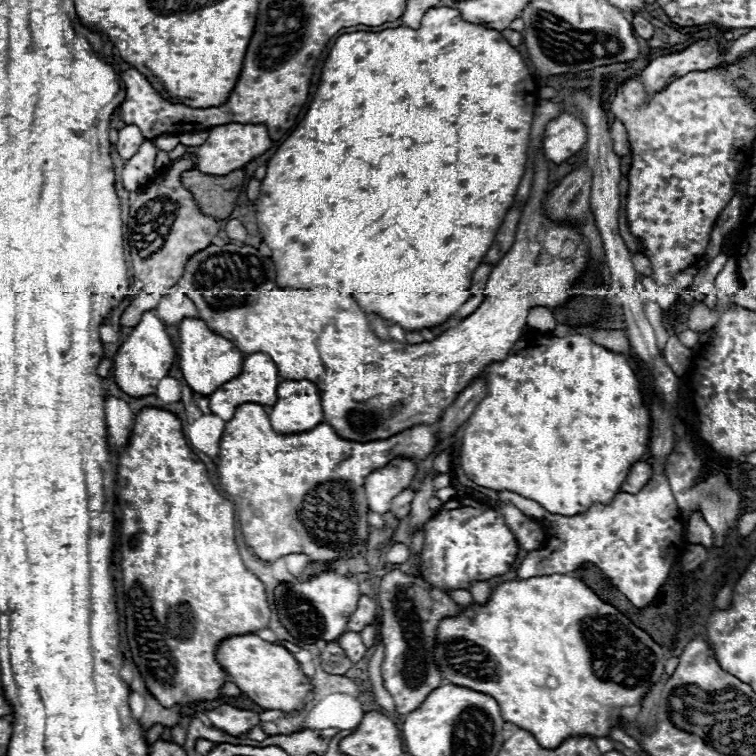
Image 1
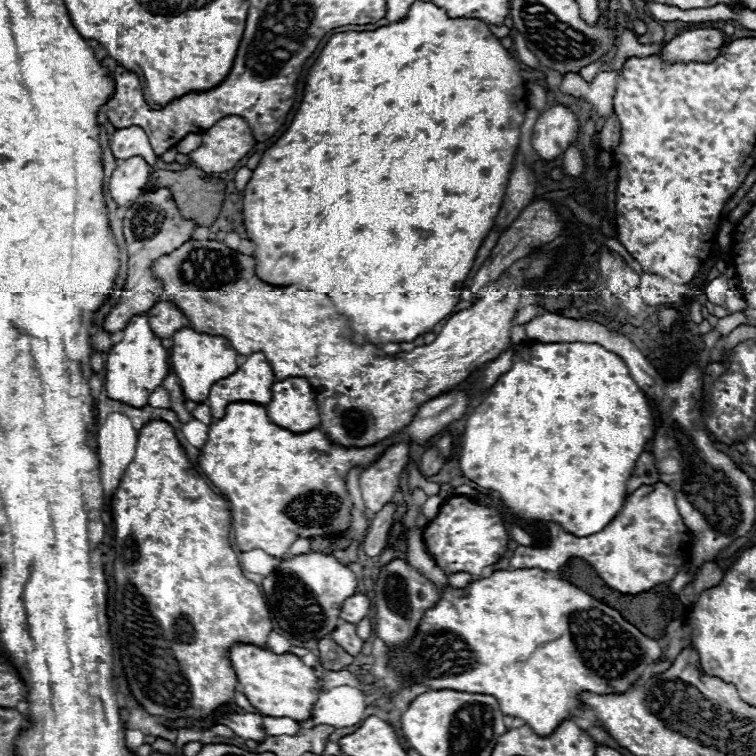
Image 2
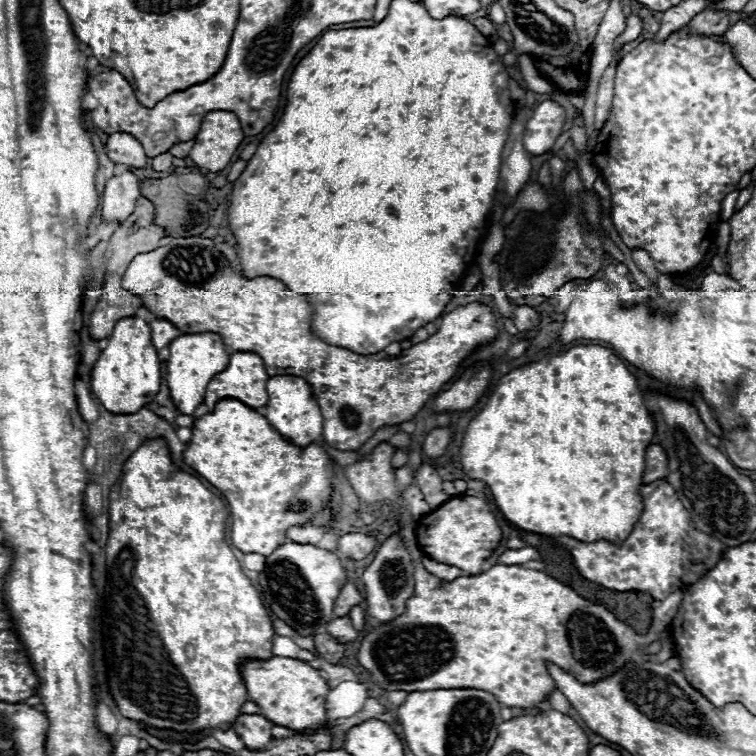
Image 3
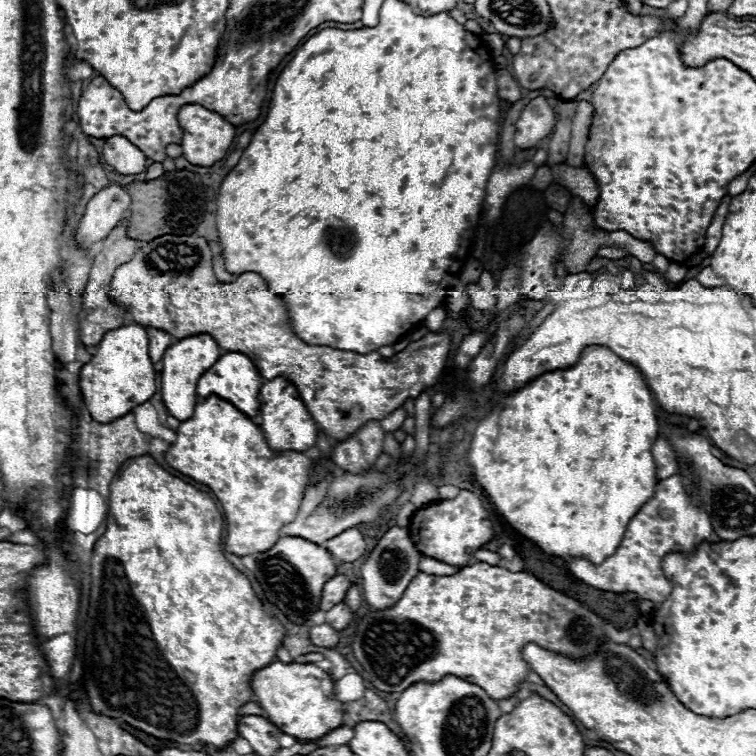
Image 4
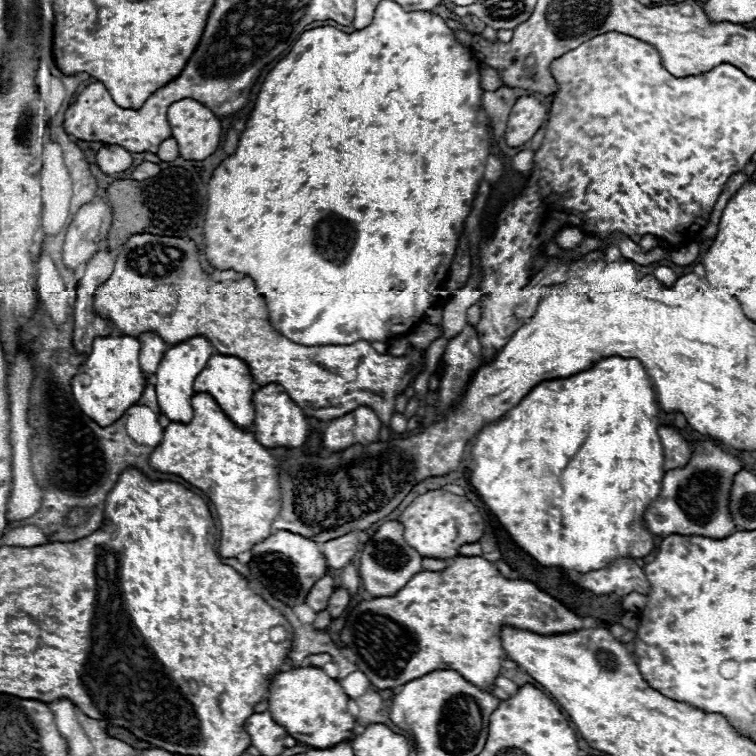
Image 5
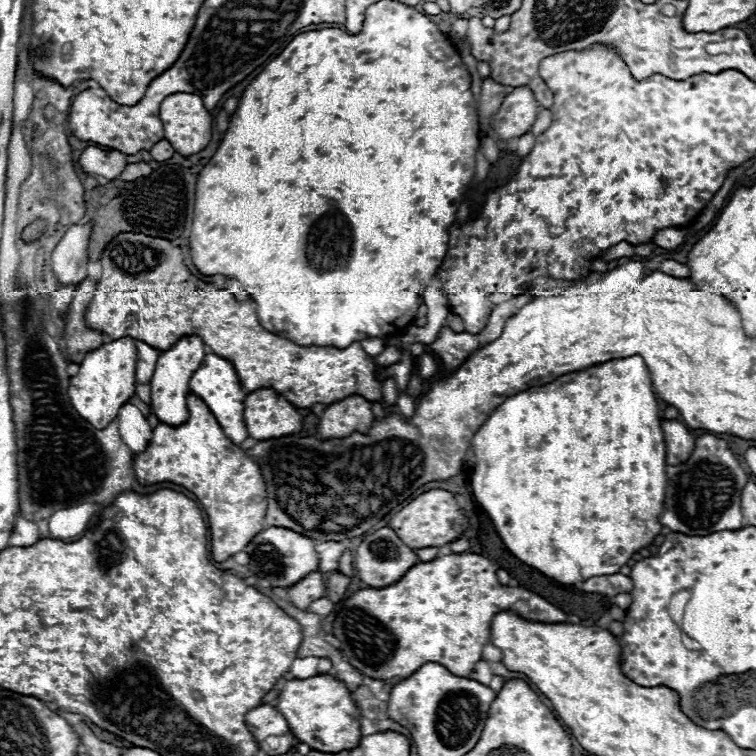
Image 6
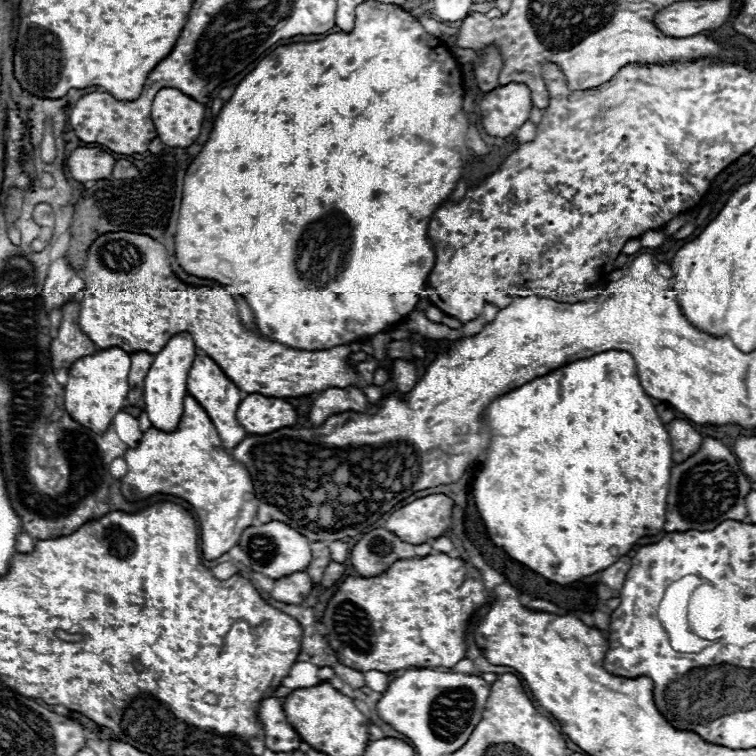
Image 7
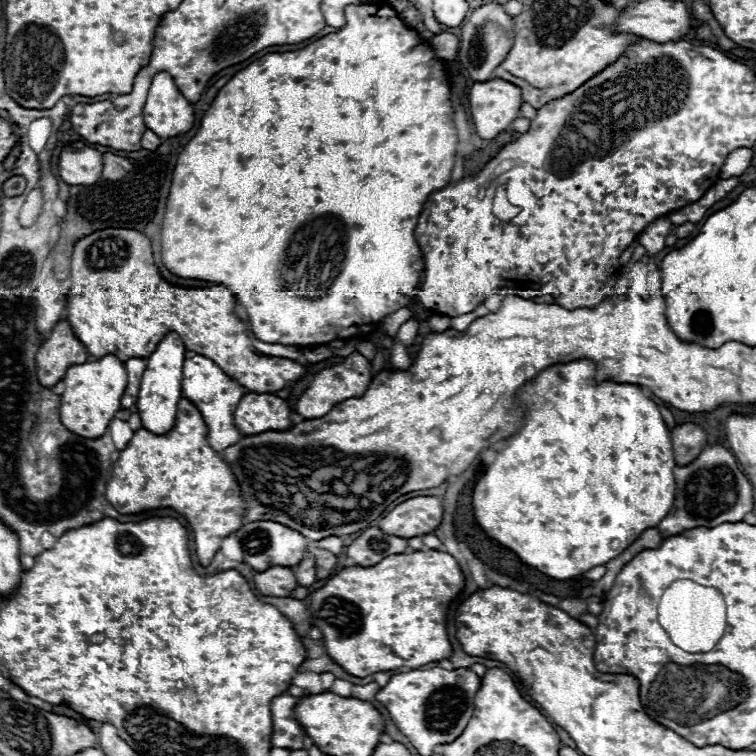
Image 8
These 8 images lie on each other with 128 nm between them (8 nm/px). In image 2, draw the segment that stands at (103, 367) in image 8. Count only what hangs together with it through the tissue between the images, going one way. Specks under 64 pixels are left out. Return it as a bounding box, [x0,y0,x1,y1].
[106,316,168,408]

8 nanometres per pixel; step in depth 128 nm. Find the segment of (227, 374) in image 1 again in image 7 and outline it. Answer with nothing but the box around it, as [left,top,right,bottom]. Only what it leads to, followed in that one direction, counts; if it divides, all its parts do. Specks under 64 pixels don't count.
[144,332,196,432]

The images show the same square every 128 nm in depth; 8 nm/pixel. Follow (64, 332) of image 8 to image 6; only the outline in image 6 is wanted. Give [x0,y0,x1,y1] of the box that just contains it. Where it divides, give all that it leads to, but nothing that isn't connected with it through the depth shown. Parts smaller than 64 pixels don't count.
[64,280,110,362]

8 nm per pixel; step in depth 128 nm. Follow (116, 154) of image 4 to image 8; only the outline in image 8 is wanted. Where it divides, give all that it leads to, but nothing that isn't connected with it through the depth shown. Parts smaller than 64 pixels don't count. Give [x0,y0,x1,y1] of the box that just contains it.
[58,146,104,186]

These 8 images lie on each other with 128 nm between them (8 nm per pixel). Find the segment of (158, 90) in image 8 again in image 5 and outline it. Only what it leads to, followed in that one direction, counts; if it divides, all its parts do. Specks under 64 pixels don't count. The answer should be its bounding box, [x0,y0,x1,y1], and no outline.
[168,98,222,160]

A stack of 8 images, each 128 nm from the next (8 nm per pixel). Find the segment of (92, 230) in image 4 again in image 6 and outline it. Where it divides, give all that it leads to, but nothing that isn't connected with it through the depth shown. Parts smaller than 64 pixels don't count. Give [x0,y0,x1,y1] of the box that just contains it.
[52,222,92,286]

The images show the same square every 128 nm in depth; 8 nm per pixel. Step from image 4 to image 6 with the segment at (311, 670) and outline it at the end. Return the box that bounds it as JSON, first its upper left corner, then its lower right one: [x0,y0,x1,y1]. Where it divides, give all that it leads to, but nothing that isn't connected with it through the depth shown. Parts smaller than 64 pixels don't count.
[274,674,360,752]

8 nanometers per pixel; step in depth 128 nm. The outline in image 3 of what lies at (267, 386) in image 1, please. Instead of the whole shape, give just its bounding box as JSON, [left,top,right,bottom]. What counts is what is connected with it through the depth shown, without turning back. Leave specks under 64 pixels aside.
[204,352,268,412]

